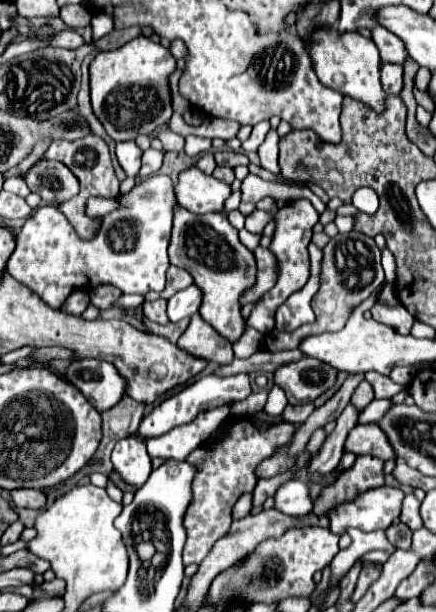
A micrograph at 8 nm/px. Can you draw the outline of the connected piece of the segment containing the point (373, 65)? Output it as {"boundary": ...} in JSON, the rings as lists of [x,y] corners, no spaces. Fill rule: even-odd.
{"boundary":[[[320,29],[312,37],[312,45],[308,47],[310,57],[314,61],[314,71],[330,89],[336,89],[338,93],[352,97],[356,101],[362,101],[364,105],[372,107],[376,113],[384,113],[388,93],[384,93],[380,83],[380,67],[382,59],[372,39],[362,37],[360,33],[336,33],[334,29]]]}

